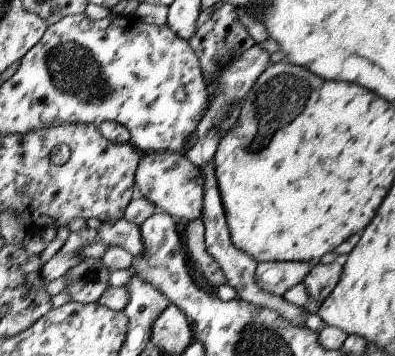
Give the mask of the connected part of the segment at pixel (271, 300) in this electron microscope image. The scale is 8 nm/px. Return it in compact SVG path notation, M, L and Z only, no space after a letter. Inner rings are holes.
M208 163L206 167L202 167L201 169L201 173L204 175L204 213L202 214L201 219L205 227L204 239L206 251L214 257L214 261L218 263L220 269L224 272L224 275L226 275L227 283L236 289L238 297L242 298L244 301L253 303L258 307L276 311L282 319L286 319L286 321L292 323L294 327L307 327L305 320L309 312L306 310L306 306L298 307L298 305L288 303L283 296L266 293L266 291L262 291L262 289L258 287L256 279L254 279L257 261L254 260L253 257L250 257L246 252L239 250L232 243L214 171L215 167L213 166L213 163Z

